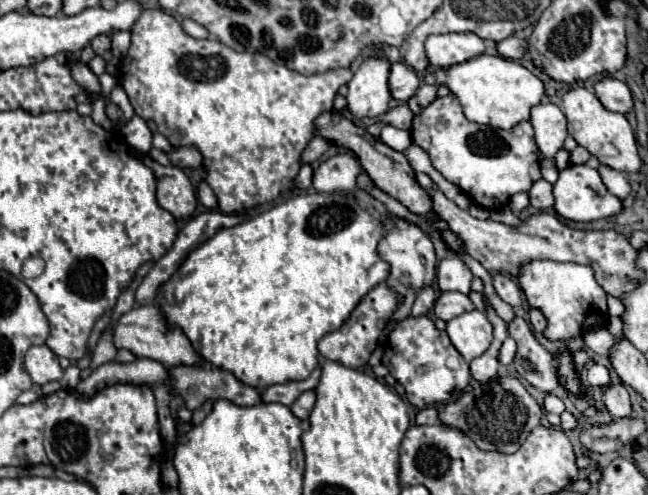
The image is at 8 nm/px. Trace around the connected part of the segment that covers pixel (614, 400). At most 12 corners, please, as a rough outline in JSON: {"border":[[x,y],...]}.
{"border":[[608,386],[604,404],[612,418],[630,418],[632,406],[624,386]]}

